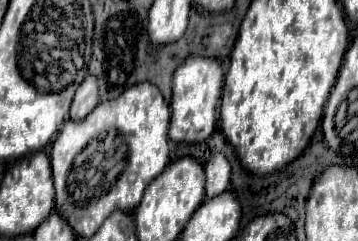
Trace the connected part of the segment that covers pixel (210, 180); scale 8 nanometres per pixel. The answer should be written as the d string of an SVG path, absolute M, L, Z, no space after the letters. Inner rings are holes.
M214 153L206 165L206 197L214 197L230 187L230 163L224 153Z

